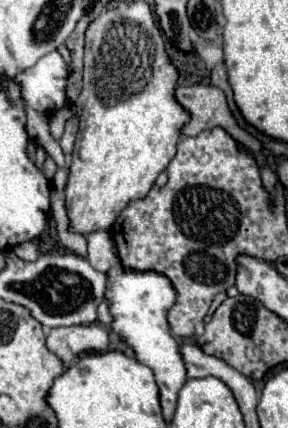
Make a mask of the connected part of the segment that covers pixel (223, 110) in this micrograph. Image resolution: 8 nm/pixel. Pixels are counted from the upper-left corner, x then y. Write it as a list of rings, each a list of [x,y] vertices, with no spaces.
[[[186,86],[176,90],[176,100],[192,114],[190,122],[182,128],[182,134],[196,136],[202,132],[202,128],[214,128],[222,126],[236,142],[240,142],[244,148],[258,152],[262,150],[262,144],[258,138],[250,136],[244,128],[238,126],[236,118],[232,116],[226,96],[216,86]]]

